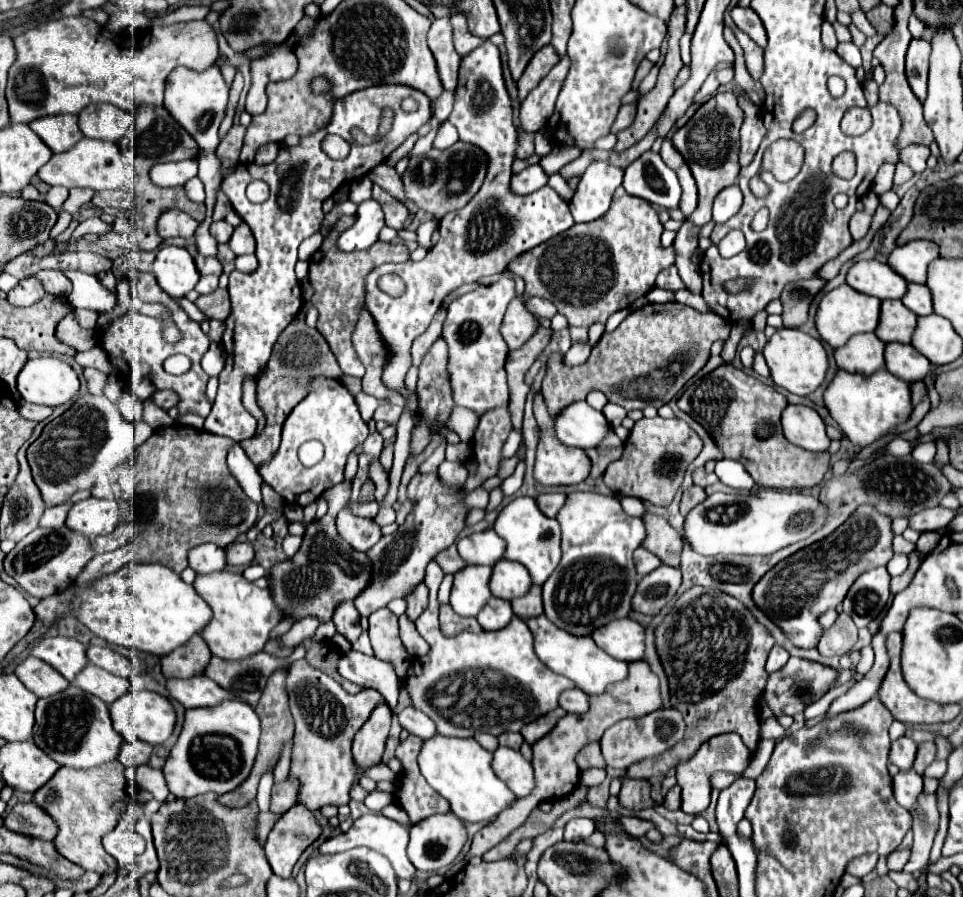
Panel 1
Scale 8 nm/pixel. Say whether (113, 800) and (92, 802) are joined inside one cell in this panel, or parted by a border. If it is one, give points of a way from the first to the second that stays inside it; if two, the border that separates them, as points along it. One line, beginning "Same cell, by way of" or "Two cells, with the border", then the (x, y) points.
Same cell, by way of (103, 795)

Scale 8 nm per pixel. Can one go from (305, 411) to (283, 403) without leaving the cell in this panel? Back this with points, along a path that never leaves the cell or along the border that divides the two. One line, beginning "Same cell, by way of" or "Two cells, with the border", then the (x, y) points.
Two cells, with the border (259, 467), (267, 464), (278, 452), (286, 418), (308, 396), (311, 385), (318, 378), (340, 379)

